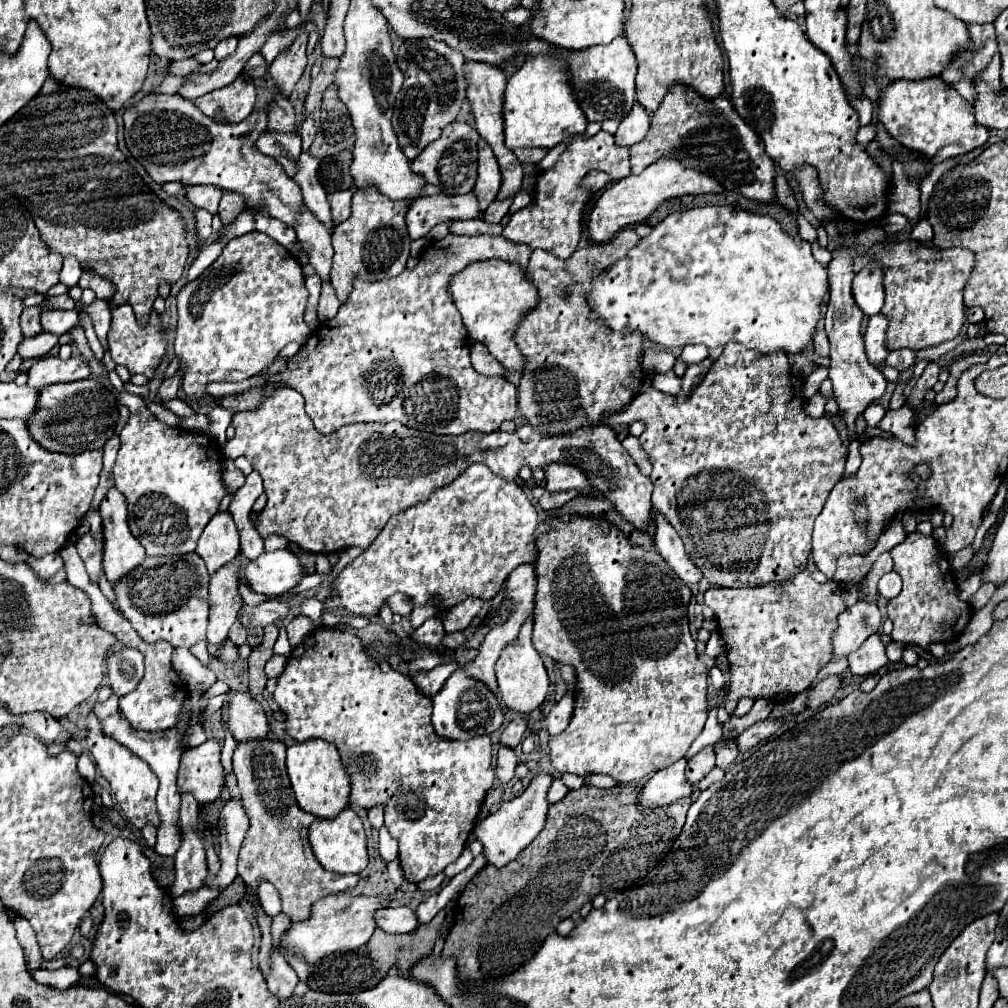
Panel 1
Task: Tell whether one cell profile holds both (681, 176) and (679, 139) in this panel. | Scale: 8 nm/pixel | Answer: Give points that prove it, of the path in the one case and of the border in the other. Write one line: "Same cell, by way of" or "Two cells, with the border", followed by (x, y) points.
Two cells, with the border (631, 174), (642, 173), (646, 167), (649, 167), (662, 157), (678, 157), (683, 166), (709, 173), (712, 177), (718, 179), (727, 189), (727, 193)

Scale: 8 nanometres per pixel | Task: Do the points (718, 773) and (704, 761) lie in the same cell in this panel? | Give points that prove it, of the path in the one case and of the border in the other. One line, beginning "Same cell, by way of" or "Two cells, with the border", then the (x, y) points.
Two cells, with the border (696, 787), (696, 785), (706, 775), (708, 775), (708, 773), (715, 767), (715, 765)

